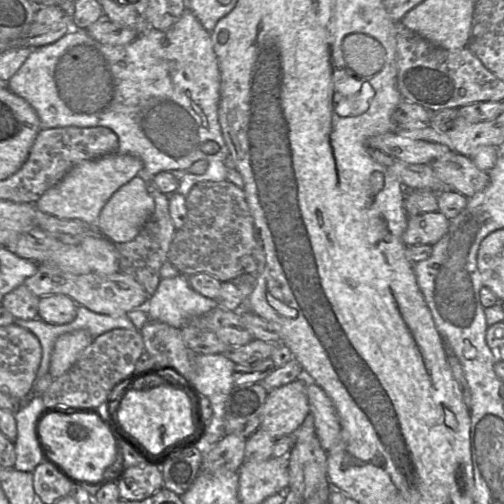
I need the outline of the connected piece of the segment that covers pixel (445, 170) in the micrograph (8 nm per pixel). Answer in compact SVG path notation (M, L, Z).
M455 151L436 159L431 166L450 190L467 198L484 190L490 183L488 172L477 168L470 157Z

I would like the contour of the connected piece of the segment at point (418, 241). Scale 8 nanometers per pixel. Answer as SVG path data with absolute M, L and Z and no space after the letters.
M441 212L408 217L403 241L407 246L436 244L448 231L450 220Z

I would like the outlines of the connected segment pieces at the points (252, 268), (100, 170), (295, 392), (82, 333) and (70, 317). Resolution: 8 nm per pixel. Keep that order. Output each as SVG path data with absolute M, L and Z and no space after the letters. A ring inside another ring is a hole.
M227 180L199 182L186 196L186 207L186 220L176 231L167 254L167 261L181 274L207 273L229 282L262 271L263 255L243 189Z
M119 153L82 161L55 186L47 190L35 203L35 207L58 218L77 219L88 224L96 224L106 203L121 187L138 176L142 169L143 162L138 157Z
M307 378L269 390L260 428L274 438L291 436L310 413L306 392Z
M75 330L60 335L55 341L48 369L53 379L66 373L93 340L87 330Z
M67 295L43 296L38 304L38 318L51 324L68 324L74 320L78 304Z

